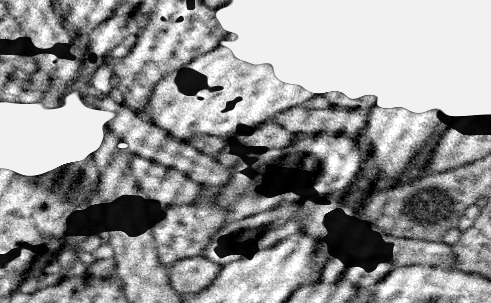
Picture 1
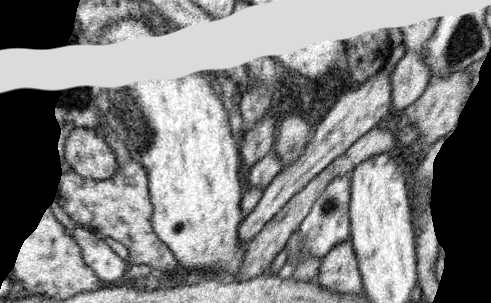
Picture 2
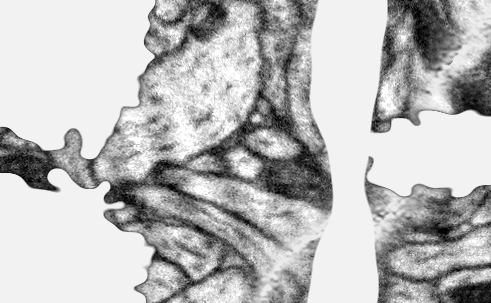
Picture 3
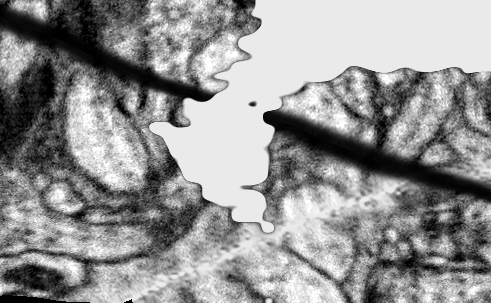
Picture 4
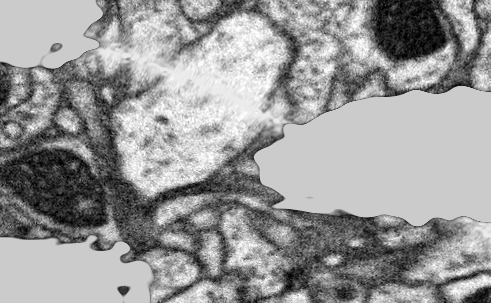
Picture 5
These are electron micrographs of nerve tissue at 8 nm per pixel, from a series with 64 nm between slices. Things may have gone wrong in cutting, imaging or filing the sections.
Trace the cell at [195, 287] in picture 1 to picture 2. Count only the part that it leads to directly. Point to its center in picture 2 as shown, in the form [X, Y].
[339, 271]

